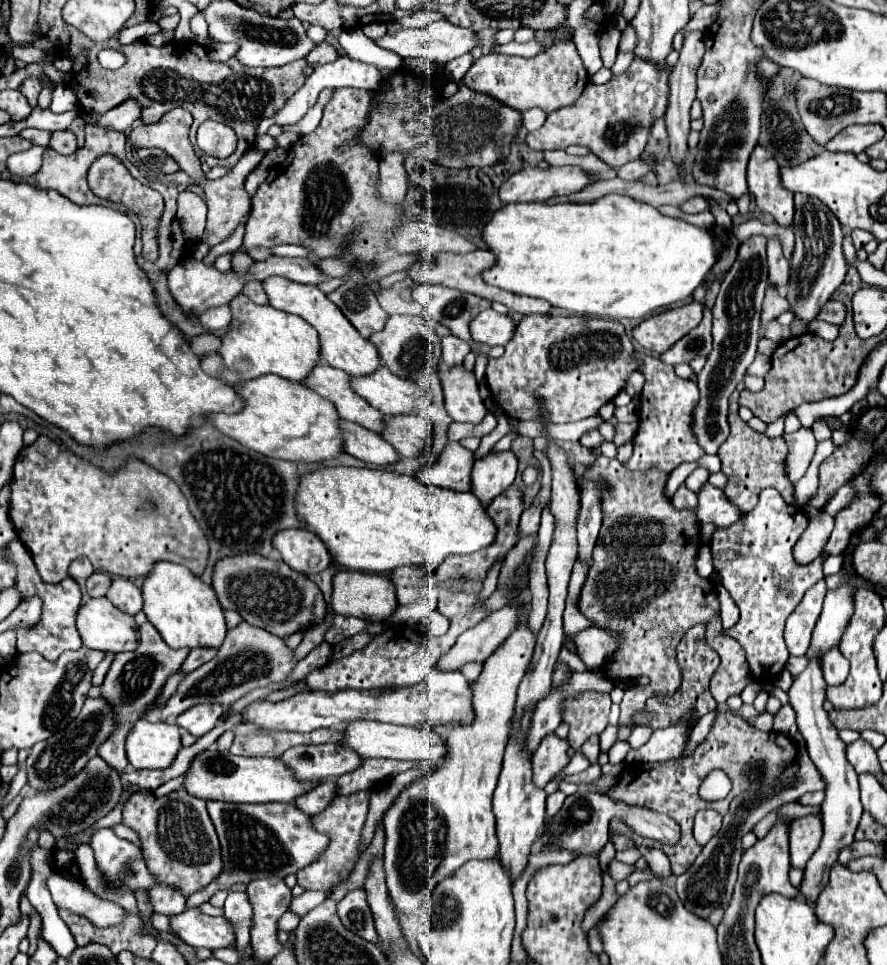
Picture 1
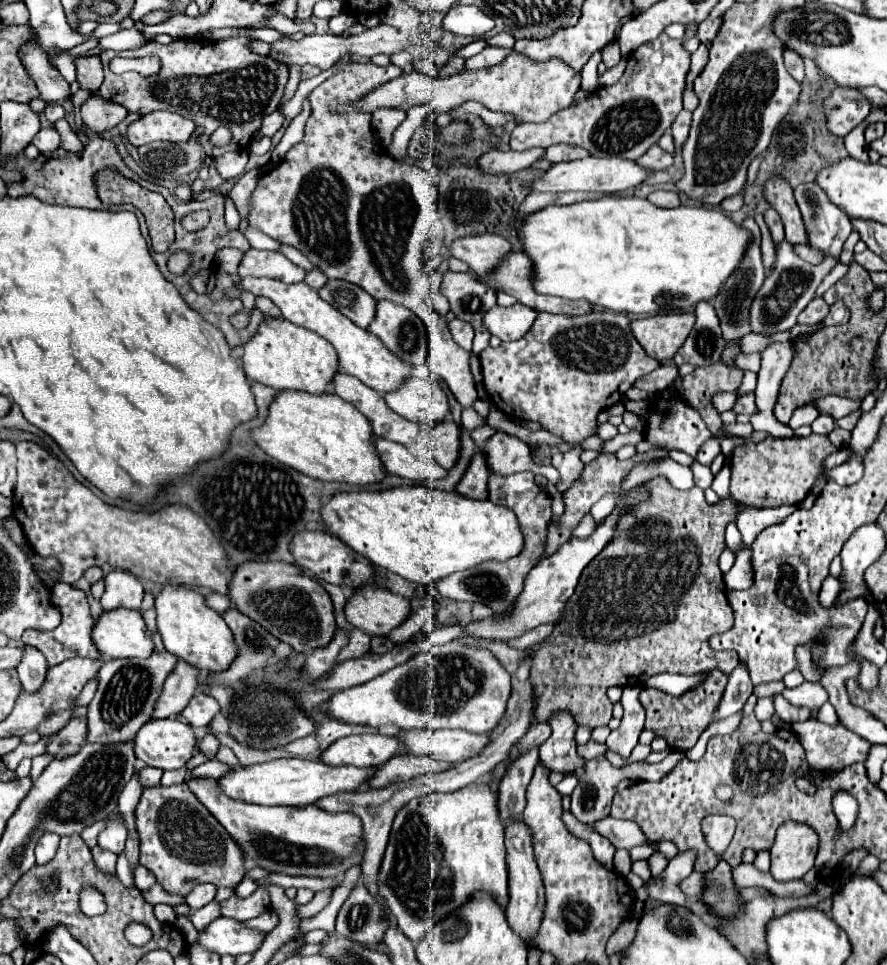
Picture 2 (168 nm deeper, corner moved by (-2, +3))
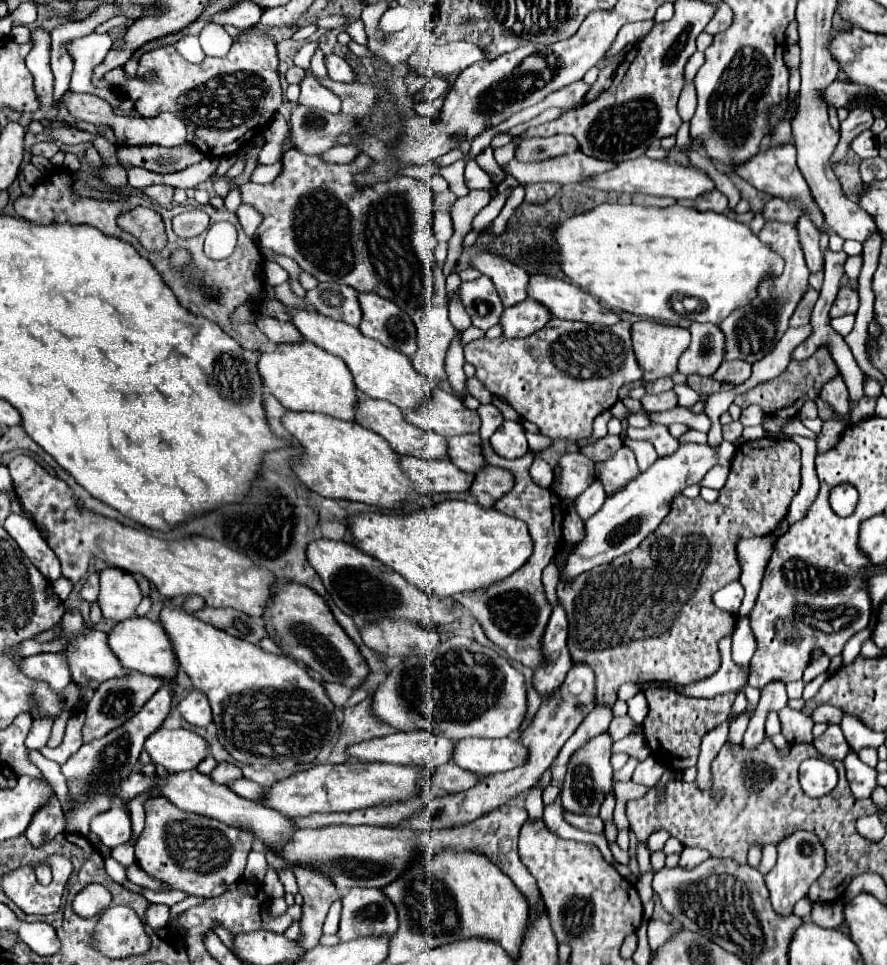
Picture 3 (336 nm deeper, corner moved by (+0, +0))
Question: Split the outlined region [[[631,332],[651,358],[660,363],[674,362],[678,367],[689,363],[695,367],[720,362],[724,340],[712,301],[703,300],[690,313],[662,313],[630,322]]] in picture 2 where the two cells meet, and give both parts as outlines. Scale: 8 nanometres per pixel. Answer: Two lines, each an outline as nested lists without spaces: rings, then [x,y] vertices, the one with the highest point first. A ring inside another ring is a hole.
[[[699,301],[693,313],[696,314],[696,324],[672,359],[678,367],[685,363],[695,367],[715,364],[720,362],[724,350],[720,322],[712,301]]]
[[[662,313],[630,322],[631,332],[651,358],[670,363],[678,348],[689,337],[696,314]]]

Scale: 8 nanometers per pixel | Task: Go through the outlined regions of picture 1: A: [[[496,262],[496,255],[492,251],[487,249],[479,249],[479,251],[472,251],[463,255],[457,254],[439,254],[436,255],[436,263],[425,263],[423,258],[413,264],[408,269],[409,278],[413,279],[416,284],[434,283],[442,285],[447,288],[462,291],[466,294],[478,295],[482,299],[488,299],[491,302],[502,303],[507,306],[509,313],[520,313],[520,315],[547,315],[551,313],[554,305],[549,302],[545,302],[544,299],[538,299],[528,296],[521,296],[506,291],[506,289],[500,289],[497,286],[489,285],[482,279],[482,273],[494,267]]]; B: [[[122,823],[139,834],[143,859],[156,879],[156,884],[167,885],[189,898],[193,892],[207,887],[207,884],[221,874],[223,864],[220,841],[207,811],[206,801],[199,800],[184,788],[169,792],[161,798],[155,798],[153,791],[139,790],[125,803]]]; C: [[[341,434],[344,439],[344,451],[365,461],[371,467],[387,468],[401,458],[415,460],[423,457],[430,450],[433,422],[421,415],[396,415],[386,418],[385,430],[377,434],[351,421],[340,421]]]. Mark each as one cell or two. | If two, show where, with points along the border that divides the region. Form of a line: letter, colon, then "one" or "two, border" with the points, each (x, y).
A: one
B: one
C: two, border (379, 434), (391, 445), (402, 457)

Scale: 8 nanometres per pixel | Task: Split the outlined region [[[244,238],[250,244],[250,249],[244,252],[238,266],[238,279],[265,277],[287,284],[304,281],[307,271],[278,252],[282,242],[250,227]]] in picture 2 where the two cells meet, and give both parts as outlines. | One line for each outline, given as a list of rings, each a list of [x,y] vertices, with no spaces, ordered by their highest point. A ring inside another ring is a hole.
[[[250,227],[245,232],[244,238],[250,244],[250,248],[257,250],[279,251],[282,248],[282,242],[279,242],[279,240],[263,235],[262,232],[258,232]]]
[[[247,249],[238,266],[238,279],[271,278],[291,284],[302,282],[307,271],[278,251]]]

